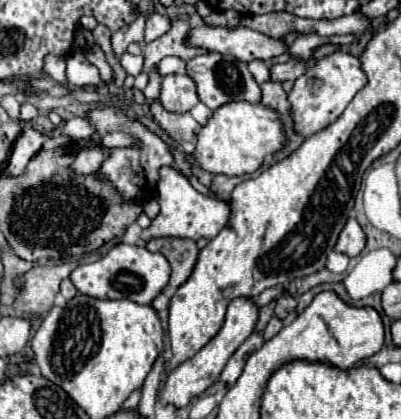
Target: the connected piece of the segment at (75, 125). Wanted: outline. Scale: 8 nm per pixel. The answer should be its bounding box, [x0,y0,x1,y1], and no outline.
[60,117,94,139]

